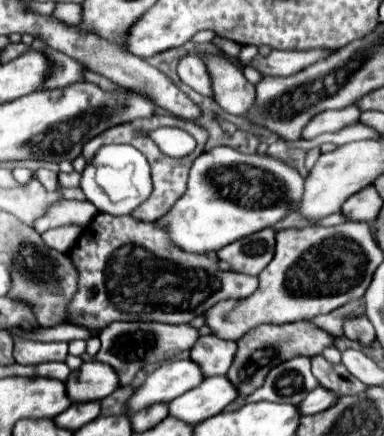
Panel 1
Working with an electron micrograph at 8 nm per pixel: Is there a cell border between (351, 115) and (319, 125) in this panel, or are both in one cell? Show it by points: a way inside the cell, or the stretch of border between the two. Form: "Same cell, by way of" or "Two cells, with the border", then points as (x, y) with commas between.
Same cell, by way of (335, 119)

